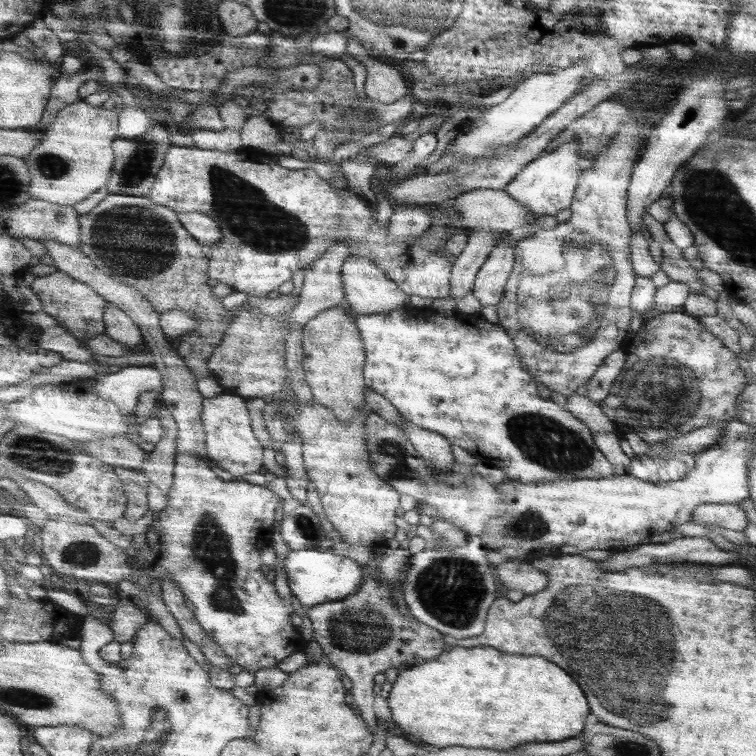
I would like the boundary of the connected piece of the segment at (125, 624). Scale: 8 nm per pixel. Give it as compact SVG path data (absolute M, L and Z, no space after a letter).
M129 600L119 602L117 608L111 608L111 620L105 620L109 628L113 628L113 640L117 642L133 642L139 632L151 622L151 616L139 610L139 602Z

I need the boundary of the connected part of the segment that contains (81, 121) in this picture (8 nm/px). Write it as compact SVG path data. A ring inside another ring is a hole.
M83 100L77 104L67 106L57 120L45 130L43 134L43 142L37 146L37 150L29 156L23 158L29 164L29 170L33 174L31 178L31 186L29 186L29 194L33 200L43 200L49 204L61 204L61 206L75 206L77 202L89 198L93 192L97 192L99 188L105 188L113 174L115 174L115 140L121 136L119 132L119 116L121 116L121 108L113 108L113 110L103 110L103 108L93 108L89 104L85 104Z

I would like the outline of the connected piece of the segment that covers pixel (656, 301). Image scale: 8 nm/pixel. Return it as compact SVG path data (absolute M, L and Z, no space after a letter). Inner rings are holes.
M669 282L657 290L653 290L653 304L649 310L645 310L643 320L653 320L659 314L667 314L667 312L683 312L683 304L689 296L689 288L687 284L681 282Z

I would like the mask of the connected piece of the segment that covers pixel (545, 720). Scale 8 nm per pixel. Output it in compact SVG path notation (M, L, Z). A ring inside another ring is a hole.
M453 648L439 658L403 668L389 692L391 720L403 734L427 744L503 752L523 744L563 742L577 738L591 720L589 704L575 680L543 656L509 656L497 648Z

